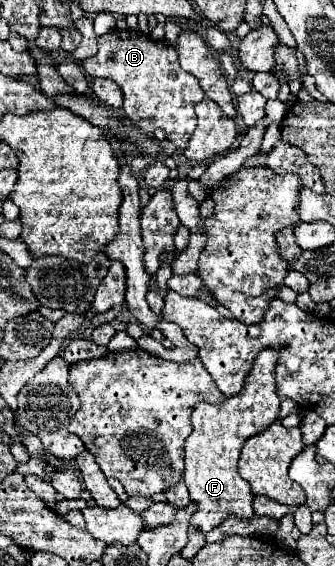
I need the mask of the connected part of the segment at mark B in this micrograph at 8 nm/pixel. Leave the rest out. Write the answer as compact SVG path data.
M115 29L99 37L99 51L97 55L83 61L83 71L91 79L111 79L121 87L125 95L123 111L131 125L149 135L155 129L163 129L167 131L167 139L171 143L181 149L187 147L187 141L193 135L197 123L195 105L203 101L205 93L199 87L197 79L181 69L173 45L153 41L135 29L133 37L125 37L125 31Z

